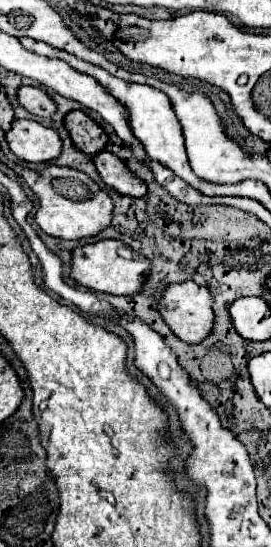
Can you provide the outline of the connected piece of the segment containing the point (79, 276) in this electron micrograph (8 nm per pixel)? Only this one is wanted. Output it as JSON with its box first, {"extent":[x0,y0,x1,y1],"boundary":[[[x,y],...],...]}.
{"extent":[72,239,150,295],"boundary":[[[106,239],[78,247],[72,253],[72,279],[82,287],[90,287],[92,291],[112,293],[112,295],[136,295],[144,289],[146,283],[144,275],[148,273],[150,273],[150,261],[122,241]]]}

